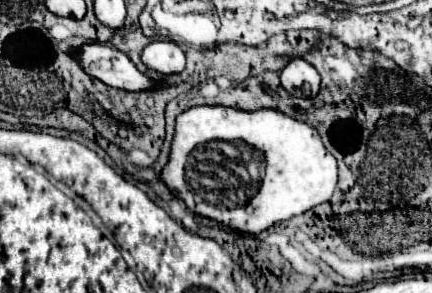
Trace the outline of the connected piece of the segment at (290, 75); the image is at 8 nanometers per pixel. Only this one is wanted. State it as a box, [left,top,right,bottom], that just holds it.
[281,57,321,97]

